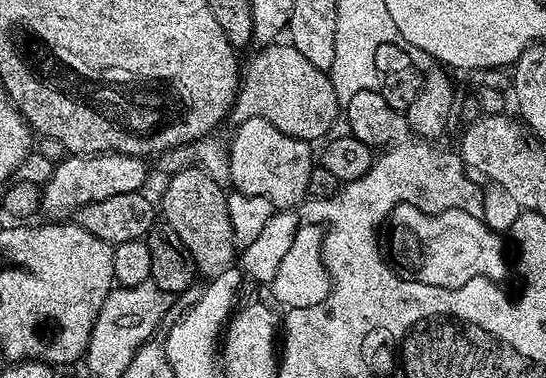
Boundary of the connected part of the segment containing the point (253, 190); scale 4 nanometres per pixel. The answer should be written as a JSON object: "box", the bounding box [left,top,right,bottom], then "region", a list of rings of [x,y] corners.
{"box":[229,118,315,210],"region":[[[248,118],[247,121],[235,128],[229,143],[230,181],[232,187],[243,195],[257,195],[267,198],[277,210],[293,210],[309,196],[308,180],[315,165],[315,152],[311,149],[310,141],[289,137],[281,130],[263,118]]]}

